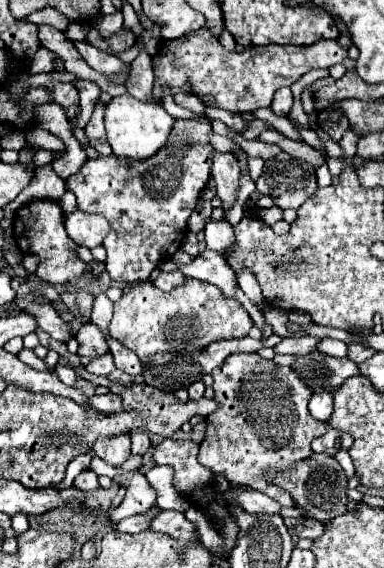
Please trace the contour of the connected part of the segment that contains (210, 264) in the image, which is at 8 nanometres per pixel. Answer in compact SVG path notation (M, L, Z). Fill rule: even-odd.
M205 249L197 259L193 259L189 265L177 265L175 261L167 259L161 261L157 265L157 269L161 271L181 271L187 277L195 277L195 279L203 279L209 281L213 285L217 285L221 291L225 291L225 295L235 297L235 271L227 265L227 261L215 253Z

